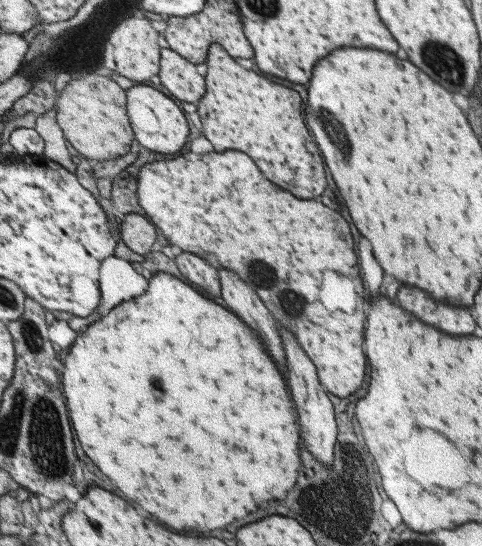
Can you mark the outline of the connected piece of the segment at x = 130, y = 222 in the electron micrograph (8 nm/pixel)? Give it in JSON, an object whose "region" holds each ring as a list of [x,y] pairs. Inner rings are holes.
{"region":[[[128,213],[120,223],[121,238],[134,252],[142,255],[148,254],[154,242],[158,240],[156,227],[156,224],[146,215]]]}

